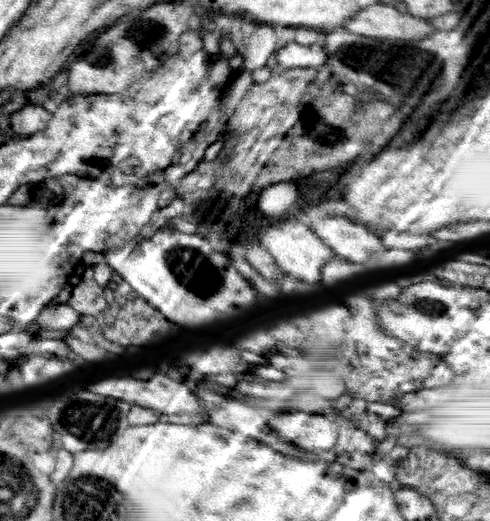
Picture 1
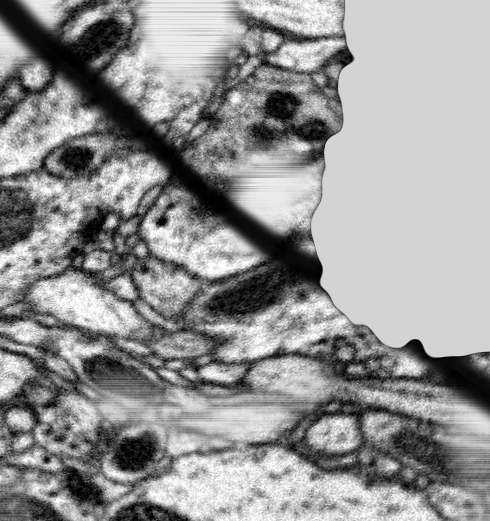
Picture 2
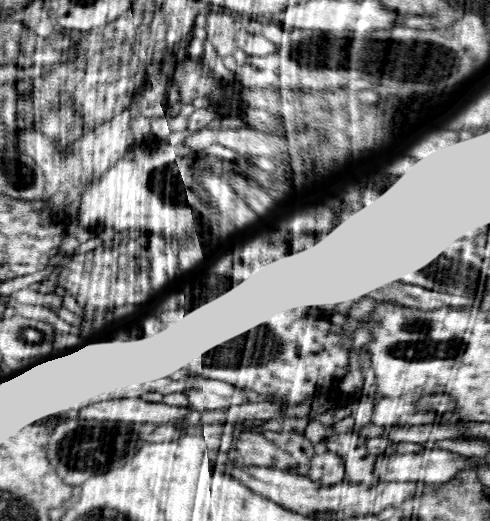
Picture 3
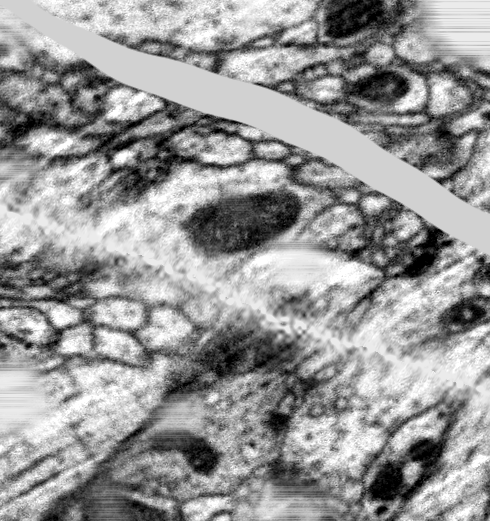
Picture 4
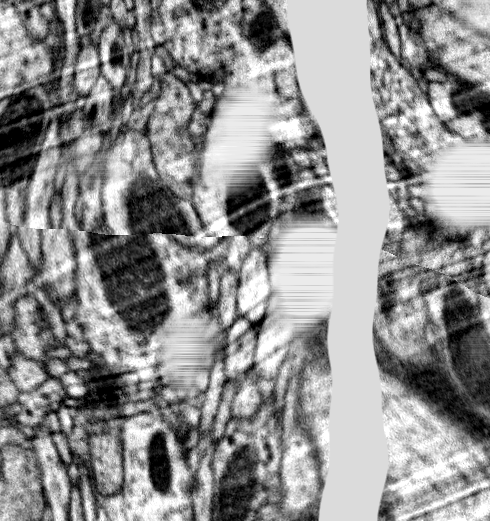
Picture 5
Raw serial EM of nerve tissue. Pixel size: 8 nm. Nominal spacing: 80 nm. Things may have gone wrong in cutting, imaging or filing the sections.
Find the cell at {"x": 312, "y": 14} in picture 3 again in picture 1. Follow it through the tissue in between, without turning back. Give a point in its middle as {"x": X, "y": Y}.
{"x": 386, "y": 21}

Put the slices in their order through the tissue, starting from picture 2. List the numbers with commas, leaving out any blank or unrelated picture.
2, 4, 1, 5, 3

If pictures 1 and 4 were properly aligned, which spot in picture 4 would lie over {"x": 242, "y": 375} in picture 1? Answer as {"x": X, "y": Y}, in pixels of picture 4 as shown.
{"x": 193, "y": 141}

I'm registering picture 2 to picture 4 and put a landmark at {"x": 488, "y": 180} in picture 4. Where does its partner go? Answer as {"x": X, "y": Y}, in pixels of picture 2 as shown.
{"x": 33, "y": 264}

